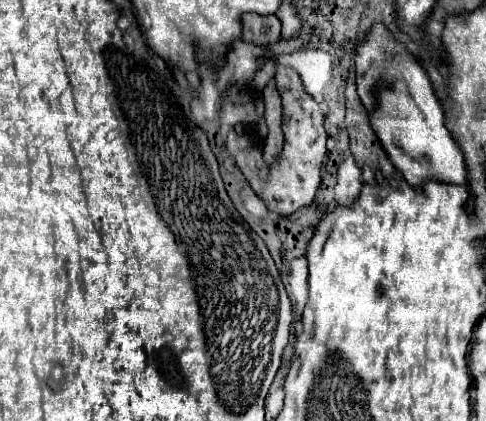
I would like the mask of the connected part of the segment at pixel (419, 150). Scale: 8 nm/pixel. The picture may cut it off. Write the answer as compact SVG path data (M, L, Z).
M375 24L371 28L371 32L365 36L365 40L357 48L355 66L357 66L357 94L359 94L361 102L365 104L365 108L369 110L371 124L373 124L379 140L383 142L383 148L387 150L389 160L393 162L397 172L403 176L403 180L409 186L419 188L419 190L427 184L427 180L467 186L469 178L467 178L465 156L463 156L457 140L445 126L445 112L433 92L429 76L415 62L415 58L405 52L405 48L399 42L391 40L385 26Z

